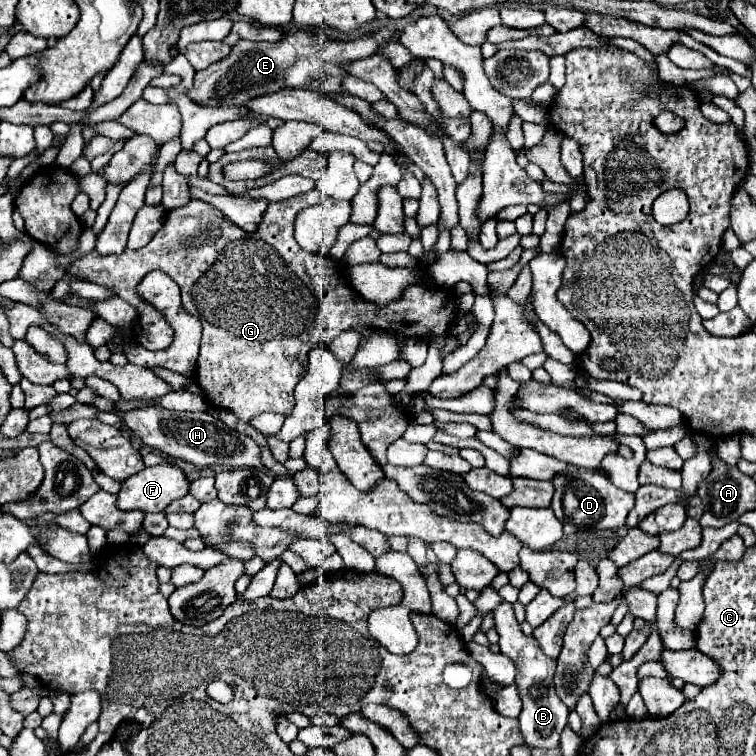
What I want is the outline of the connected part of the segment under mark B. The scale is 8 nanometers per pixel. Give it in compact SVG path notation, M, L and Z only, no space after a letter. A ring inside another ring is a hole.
M509 602L499 604L493 610L493 618L495 618L495 628L499 632L500 651L507 657L513 658L515 668L517 668L515 684L517 684L519 696L523 700L523 708L521 708L521 714L519 714L519 728L521 728L523 740L531 748L553 750L555 746L559 746L559 736L561 736L563 728L567 726L567 714L569 714L567 706L563 706L559 702L559 698L555 696L555 684L553 684L555 660L547 658L539 650L539 644L535 642L535 638L527 638L521 632L519 622L515 620L515 614L513 614L513 604L509 604Z

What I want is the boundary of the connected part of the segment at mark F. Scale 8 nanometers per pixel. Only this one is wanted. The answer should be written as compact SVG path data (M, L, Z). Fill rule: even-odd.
M159 464L155 468L143 468L135 476L121 482L117 494L119 510L163 512L173 500L189 492L189 480L171 464Z

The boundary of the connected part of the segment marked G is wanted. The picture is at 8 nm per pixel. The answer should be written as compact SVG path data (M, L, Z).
M311 190L305 194L299 194L291 200L269 204L263 212L263 220L257 226L255 232L243 232L239 226L229 222L227 216L223 216L215 206L191 200L187 206L179 210L171 210L167 214L165 224L161 230L153 236L153 240L141 248L141 250L123 250L117 256L103 256L99 258L93 252L83 256L81 260L75 260L69 272L79 274L85 280L109 286L115 290L117 296L133 304L139 312L137 326L133 328L133 338L147 350L165 350L173 342L173 330L169 330L169 324L163 318L153 316L153 306L145 302L137 294L137 284L145 278L145 274L153 270L161 270L169 274L181 288L181 306L187 314L195 316L203 324L203 338L201 338L201 350L197 358L197 384L207 394L209 402L217 408L227 408L235 412L241 420L249 422L253 414L261 412L279 412L283 416L289 416L295 398L293 390L297 382L307 372L307 352L319 344L329 344L331 338L339 336L347 328L359 328L361 332L367 332L371 328L381 330L393 330L407 338L425 338L432 340L435 335L443 335L447 332L449 324L457 316L455 298L449 298L443 290L433 286L411 286L403 292L403 296L397 302L391 302L387 306L377 306L367 300L359 300L359 294L353 292L351 286L345 284L342 272L333 268L325 256L303 252L293 236L293 222L295 216L313 204L321 202L321 190Z

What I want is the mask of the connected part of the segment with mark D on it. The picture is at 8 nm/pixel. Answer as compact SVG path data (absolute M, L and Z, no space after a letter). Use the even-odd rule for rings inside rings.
M569 464L569 468L565 472L555 474L551 482L555 486L551 508L555 516L561 520L565 534L573 534L577 530L619 528L625 524L631 506L635 506L635 496L631 492L613 486L611 480L603 476L599 470L589 470L589 468Z

